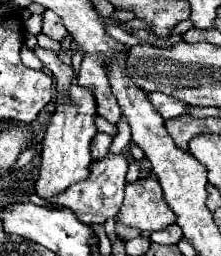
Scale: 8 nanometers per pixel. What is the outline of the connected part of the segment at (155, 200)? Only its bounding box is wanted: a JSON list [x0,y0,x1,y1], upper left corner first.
[119,178,175,232]

